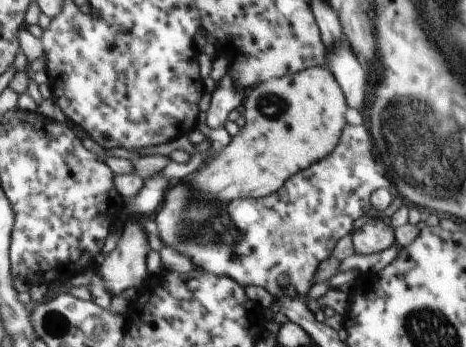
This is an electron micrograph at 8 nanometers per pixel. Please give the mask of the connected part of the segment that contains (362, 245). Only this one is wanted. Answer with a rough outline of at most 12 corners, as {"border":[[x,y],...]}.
{"border":[[370,218],[354,230],[354,253],[367,256],[390,247],[392,229]]}

